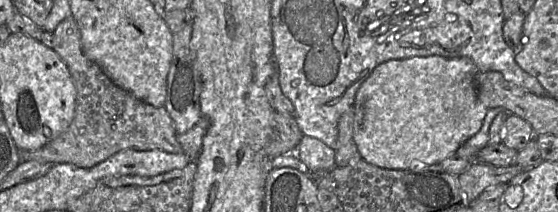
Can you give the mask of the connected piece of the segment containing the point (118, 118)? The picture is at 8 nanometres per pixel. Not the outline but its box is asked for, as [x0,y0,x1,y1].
[19,16,183,168]

